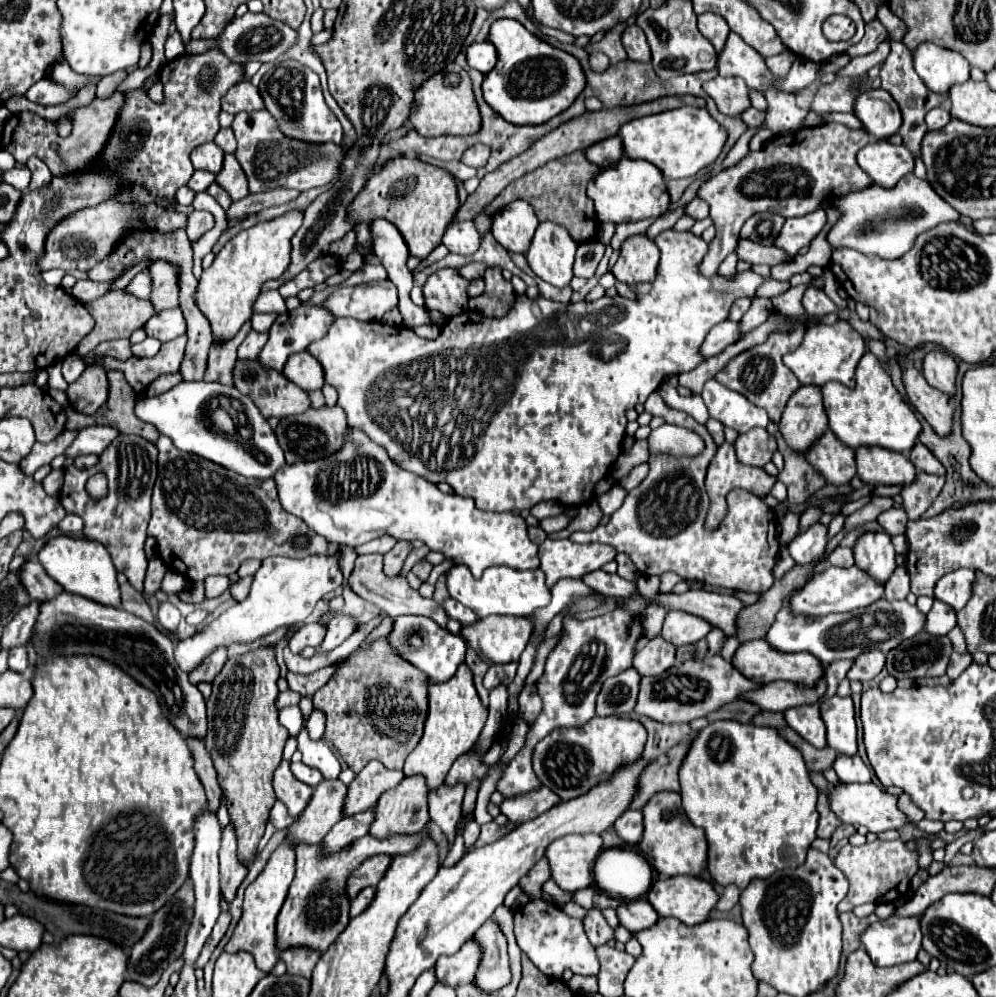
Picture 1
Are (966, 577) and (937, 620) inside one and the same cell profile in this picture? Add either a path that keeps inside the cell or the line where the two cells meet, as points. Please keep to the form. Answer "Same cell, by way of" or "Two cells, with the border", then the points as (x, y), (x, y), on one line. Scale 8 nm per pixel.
Two cells, with the border (934, 598), (941, 600), (946, 604), (949, 604), (957, 613)

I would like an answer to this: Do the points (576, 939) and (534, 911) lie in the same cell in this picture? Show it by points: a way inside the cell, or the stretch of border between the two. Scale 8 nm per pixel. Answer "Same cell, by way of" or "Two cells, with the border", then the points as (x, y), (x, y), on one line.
Same cell, by way of (554, 923)

